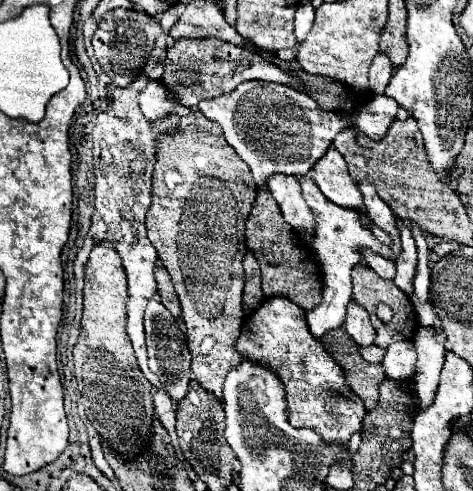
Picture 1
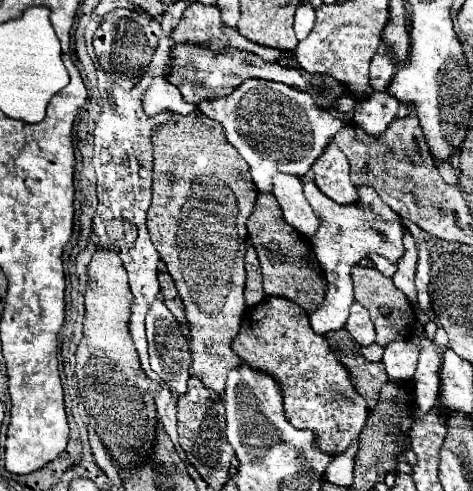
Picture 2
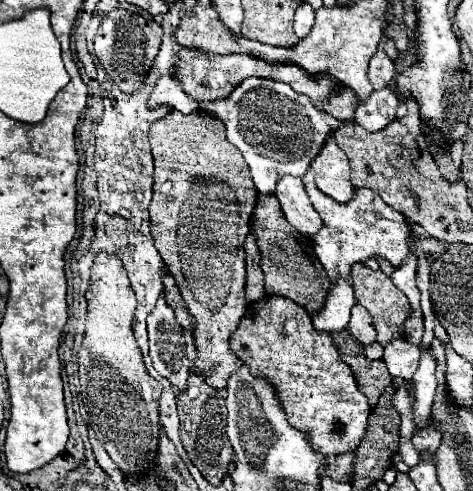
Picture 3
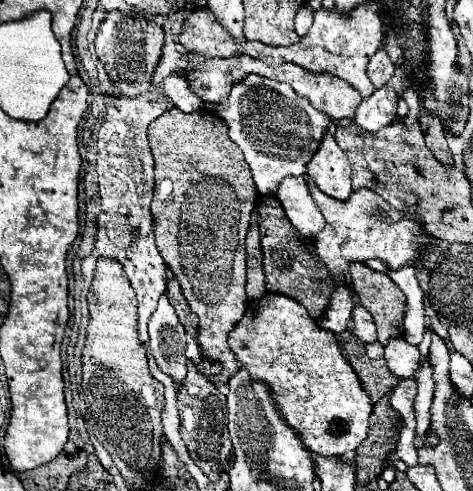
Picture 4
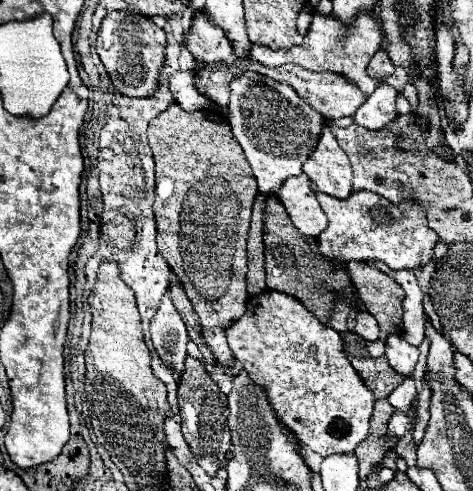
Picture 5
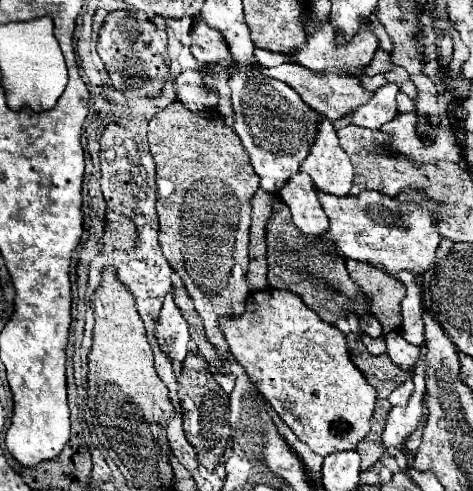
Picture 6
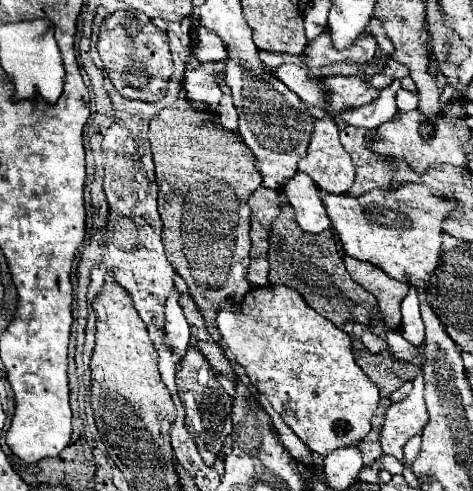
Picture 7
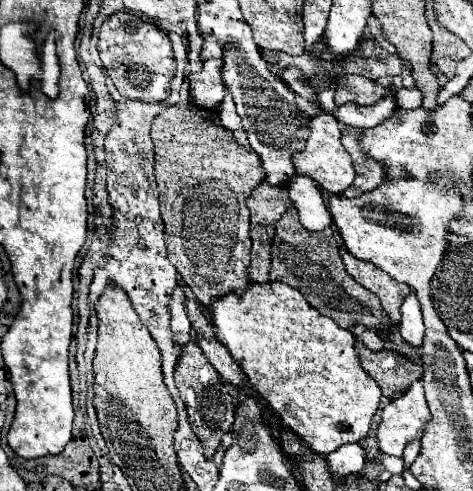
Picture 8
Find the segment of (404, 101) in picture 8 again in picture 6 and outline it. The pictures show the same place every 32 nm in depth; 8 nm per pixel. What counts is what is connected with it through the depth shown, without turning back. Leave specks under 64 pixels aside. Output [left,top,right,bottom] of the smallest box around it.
[396,90,415,113]

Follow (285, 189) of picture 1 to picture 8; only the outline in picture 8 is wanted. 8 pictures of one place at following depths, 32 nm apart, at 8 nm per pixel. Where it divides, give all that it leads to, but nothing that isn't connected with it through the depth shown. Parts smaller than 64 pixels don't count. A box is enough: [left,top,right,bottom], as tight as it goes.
[288,176,332,232]

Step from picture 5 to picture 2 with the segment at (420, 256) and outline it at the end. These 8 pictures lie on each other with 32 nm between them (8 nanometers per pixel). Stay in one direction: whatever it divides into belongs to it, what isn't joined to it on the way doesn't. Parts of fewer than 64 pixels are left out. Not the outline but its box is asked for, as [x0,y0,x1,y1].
[304,180,406,334]

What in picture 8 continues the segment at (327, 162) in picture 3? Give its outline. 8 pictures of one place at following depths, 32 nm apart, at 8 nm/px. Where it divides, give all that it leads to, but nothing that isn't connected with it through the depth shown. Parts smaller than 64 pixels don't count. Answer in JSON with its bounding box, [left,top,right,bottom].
[292,112,354,194]

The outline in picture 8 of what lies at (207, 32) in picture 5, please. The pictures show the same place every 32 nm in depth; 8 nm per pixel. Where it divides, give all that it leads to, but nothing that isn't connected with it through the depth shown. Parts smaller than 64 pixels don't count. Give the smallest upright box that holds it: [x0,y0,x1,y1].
[202,36,222,60]

